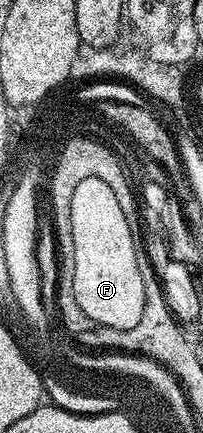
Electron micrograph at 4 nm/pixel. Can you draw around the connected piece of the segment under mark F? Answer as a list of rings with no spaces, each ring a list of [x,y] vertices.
[[[89,180],[89,182],[81,183],[81,187],[77,188],[77,193],[73,199],[73,219],[71,220],[72,236],[75,237],[75,275],[74,275],[74,293],[76,301],[76,310],[82,311],[90,320],[90,324],[98,327],[110,327],[111,329],[131,329],[135,325],[139,325],[139,317],[143,317],[143,301],[145,294],[143,293],[143,277],[139,277],[139,268],[135,262],[135,244],[130,243],[129,231],[126,230],[125,219],[122,218],[118,210],[117,203],[114,203],[112,192],[109,188],[97,180]]]

